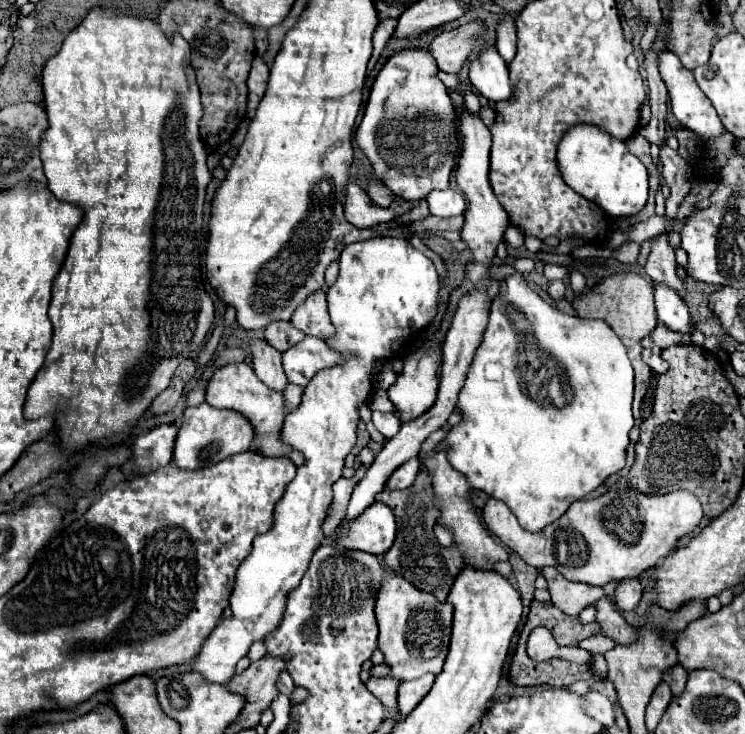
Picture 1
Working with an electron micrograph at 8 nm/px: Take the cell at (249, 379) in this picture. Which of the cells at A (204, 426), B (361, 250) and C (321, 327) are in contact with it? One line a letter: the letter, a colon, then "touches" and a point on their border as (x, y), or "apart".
A: touches (236, 412)
B: touches (281, 432)
C: apart

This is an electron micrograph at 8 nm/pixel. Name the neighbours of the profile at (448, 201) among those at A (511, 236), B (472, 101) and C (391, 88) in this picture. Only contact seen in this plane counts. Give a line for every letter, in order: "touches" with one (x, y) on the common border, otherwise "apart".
A: apart
B: apart
C: touches (435, 189)

